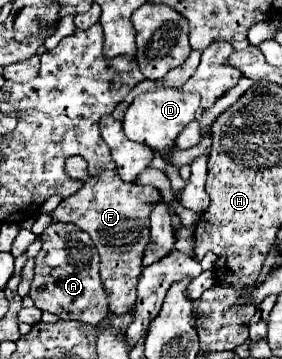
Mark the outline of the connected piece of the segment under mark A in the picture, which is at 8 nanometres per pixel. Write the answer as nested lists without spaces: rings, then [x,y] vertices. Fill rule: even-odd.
[[[50,223],[40,235],[40,241],[42,241],[42,249],[38,251],[34,259],[36,261],[34,279],[30,287],[30,297],[34,299],[34,305],[42,311],[58,315],[60,319],[74,319],[82,323],[100,323],[102,319],[106,319],[110,311],[108,311],[106,293],[100,283],[100,275],[98,275],[98,249],[94,241],[90,239],[90,235],[70,223]]]

